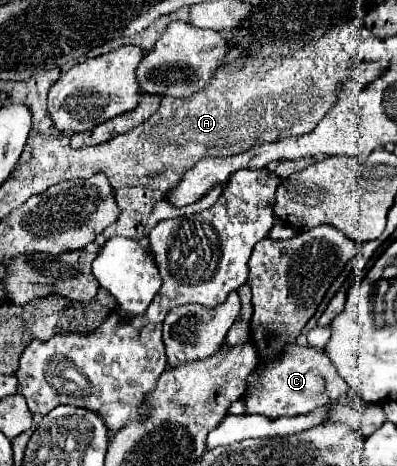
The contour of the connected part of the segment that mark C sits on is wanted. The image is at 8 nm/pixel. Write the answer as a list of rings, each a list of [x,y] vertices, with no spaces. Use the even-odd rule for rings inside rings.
[[[289,346],[279,358],[273,358],[267,364],[257,366],[249,374],[245,404],[249,414],[263,414],[271,420],[281,416],[299,416],[307,414],[323,404],[335,402],[349,390],[347,382],[335,372],[331,360],[323,350]]]

